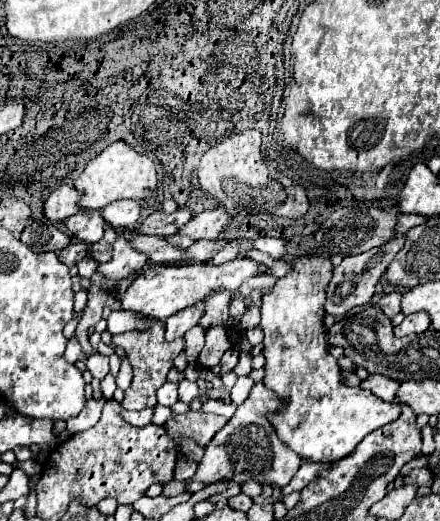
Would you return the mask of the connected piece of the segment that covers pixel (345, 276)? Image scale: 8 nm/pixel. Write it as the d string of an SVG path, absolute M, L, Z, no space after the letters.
M396 237L396 239L388 239L384 247L376 247L376 251L366 251L364 255L342 259L342 263L334 267L332 281L328 283L328 289L326 289L326 305L324 305L326 315L344 315L352 307L368 303L374 295L374 287L378 279L388 269L388 263L392 263L392 259L396 257L402 245L404 245L404 237Z

